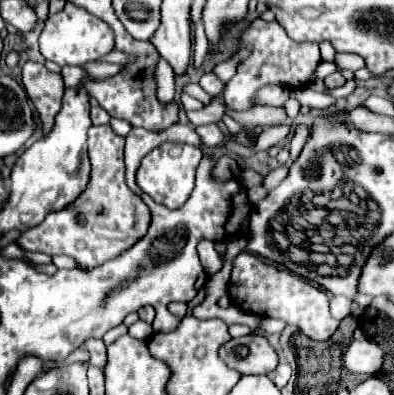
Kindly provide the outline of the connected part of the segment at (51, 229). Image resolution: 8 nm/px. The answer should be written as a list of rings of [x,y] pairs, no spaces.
[[[93,125],[89,127],[87,135],[91,177],[85,191],[75,199],[75,203],[63,207],[61,211],[49,213],[43,223],[23,231],[23,235],[17,239],[19,247],[27,251],[41,251],[47,255],[69,255],[77,261],[81,271],[91,271],[103,265],[105,261],[119,257],[123,251],[131,249],[147,233],[151,221],[149,207],[125,183],[125,139],[115,135],[111,125]]]

